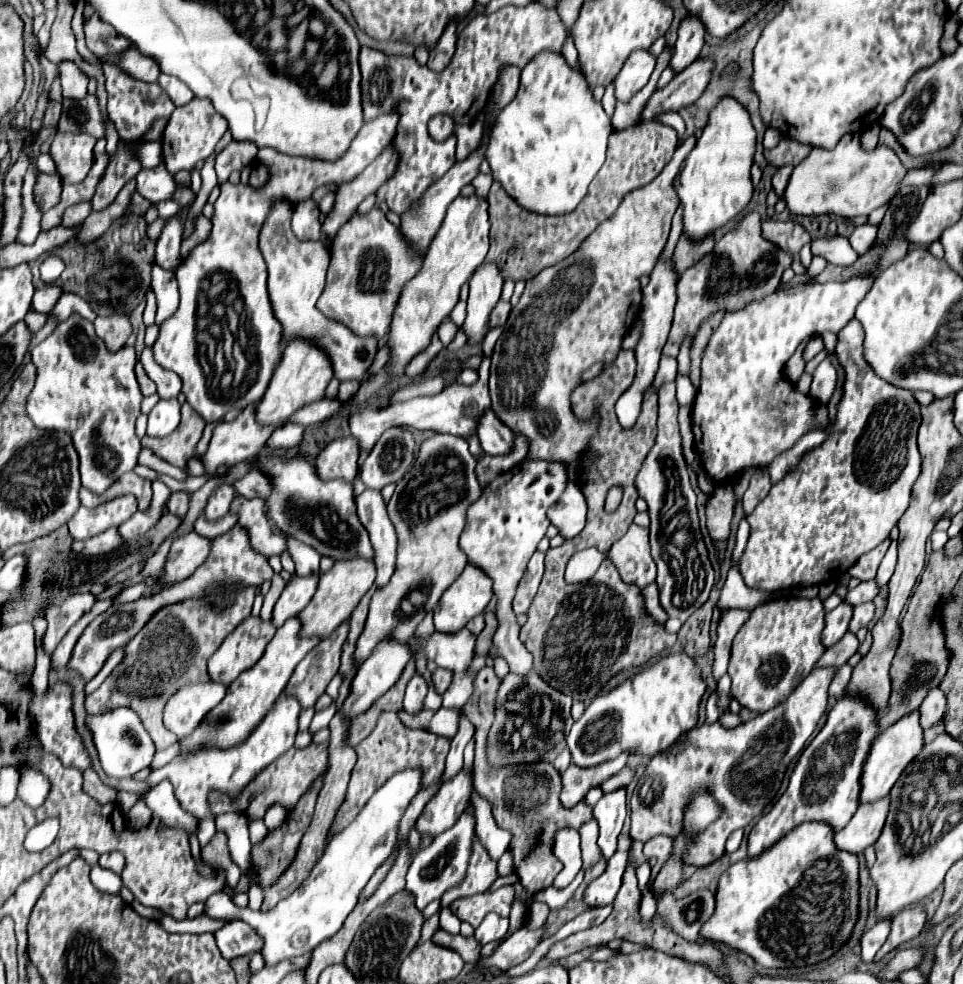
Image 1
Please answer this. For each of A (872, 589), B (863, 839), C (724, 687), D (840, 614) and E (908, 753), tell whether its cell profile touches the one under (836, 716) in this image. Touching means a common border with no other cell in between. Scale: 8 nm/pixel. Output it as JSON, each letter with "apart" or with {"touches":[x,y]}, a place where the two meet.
{"A":"apart","B":{"touches":[849,821]},"C":"apart","D":"apart","E":{"touches":[862,768]}}

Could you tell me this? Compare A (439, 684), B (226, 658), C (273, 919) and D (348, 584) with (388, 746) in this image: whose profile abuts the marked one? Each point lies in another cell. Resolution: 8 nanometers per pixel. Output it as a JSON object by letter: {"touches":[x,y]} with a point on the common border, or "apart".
{"A":"apart","B":"apart","C":{"touches":[377,789]},"D":"apart"}

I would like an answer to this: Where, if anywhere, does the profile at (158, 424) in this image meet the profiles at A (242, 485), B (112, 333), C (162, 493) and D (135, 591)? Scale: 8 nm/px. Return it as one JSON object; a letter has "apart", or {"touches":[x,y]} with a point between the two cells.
{"A":"apart","B":"apart","C":"apart","D":"apart"}

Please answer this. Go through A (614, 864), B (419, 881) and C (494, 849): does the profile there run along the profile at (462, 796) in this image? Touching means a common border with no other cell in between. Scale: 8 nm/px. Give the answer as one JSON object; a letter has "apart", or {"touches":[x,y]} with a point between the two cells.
{"A":"apart","B":{"touches":[453,825]},"C":{"touches":[470,794]}}

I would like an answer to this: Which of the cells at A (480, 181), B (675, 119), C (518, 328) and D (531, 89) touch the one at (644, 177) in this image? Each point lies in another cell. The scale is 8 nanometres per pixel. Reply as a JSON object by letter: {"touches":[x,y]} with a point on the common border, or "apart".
{"A":{"touches":[489,189]},"B":{"touches":[670,126]},"C":{"touches":[604,220]},"D":{"touches":[561,213]}}

